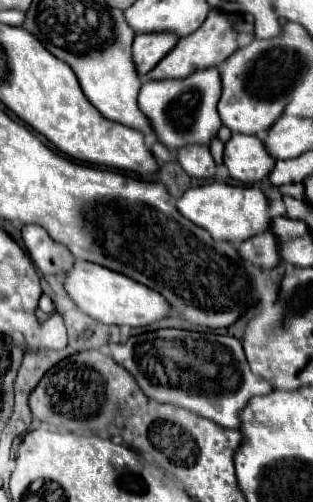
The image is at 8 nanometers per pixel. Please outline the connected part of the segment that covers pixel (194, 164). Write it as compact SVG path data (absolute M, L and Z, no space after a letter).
M185 147L185 151L177 153L177 161L183 171L195 179L211 179L215 177L215 163L207 147Z

